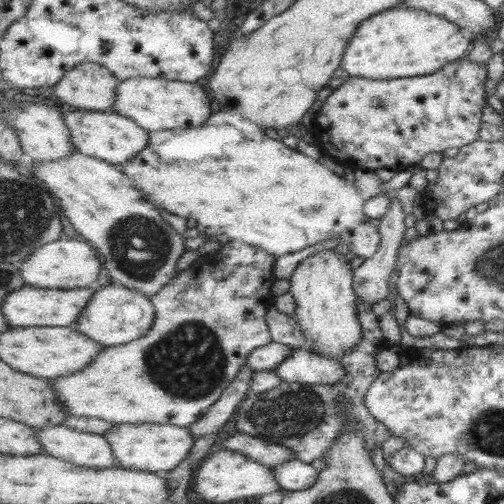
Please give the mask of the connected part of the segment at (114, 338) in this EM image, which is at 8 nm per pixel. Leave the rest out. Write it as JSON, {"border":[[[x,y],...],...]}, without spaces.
{"border":[[[111,282],[96,290],[95,296],[87,304],[87,310],[75,322],[74,328],[89,335],[91,339],[107,347],[112,347],[132,343],[133,340],[143,338],[153,328],[156,318],[155,305],[148,296]]]}

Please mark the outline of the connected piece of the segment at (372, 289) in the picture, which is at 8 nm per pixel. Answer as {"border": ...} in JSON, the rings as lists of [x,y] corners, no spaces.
{"border":[[[389,191],[387,197],[391,199],[389,212],[379,218],[379,230],[381,231],[381,244],[379,250],[371,258],[365,260],[357,269],[354,269],[354,288],[358,300],[363,300],[367,304],[377,304],[389,296],[389,284],[391,283],[391,274],[397,266],[397,260],[400,258],[401,248],[405,243],[405,212],[401,208],[397,192]]]}

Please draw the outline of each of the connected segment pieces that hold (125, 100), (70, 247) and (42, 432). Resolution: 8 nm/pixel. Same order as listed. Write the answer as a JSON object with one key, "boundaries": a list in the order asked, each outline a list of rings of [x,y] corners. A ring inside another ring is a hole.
{"boundaries":[[[[157,78],[120,80],[117,86],[115,110],[120,115],[133,117],[149,132],[184,130],[203,126],[213,116],[213,98],[198,83],[169,81]]],[[[59,240],[39,248],[35,254],[21,262],[21,272],[25,272],[24,280],[34,287],[54,289],[74,289],[91,286],[99,280],[103,264],[99,260],[99,251],[91,248],[87,242],[79,240]]],[[[65,425],[37,428],[37,433],[45,452],[57,458],[94,469],[120,465],[105,435],[81,432],[79,429],[72,429]]]]}

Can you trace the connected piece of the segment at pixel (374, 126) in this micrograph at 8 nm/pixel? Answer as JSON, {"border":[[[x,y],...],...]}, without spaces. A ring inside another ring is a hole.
{"border":[[[467,56],[454,61],[431,75],[405,79],[369,80],[349,77],[323,101],[315,121],[321,128],[318,145],[324,154],[332,155],[353,170],[375,171],[388,168],[403,172],[419,165],[431,152],[445,152],[447,148],[461,149],[480,140],[484,108],[487,106],[487,68],[472,62]]]}

